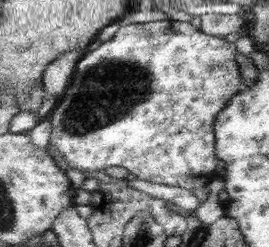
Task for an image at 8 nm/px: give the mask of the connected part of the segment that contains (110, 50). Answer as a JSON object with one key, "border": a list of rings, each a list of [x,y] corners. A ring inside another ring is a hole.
{"border":[[[167,18],[150,23],[122,25],[109,40],[102,42],[95,50],[86,52],[78,62],[71,85],[49,114],[50,123],[52,123],[50,141],[60,150],[67,162],[79,171],[103,171],[106,167],[124,167],[136,178],[144,181],[163,183],[189,190],[205,187],[218,178],[216,173],[220,169],[215,130],[217,117],[225,111],[232,98],[238,95],[243,88],[242,71],[236,61],[236,55],[238,55],[238,49],[236,49],[234,42],[208,35],[190,22]]]}

